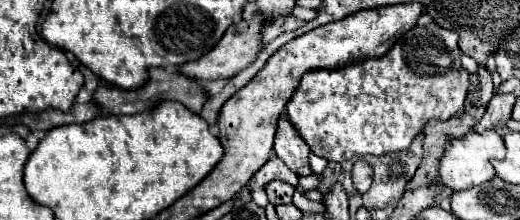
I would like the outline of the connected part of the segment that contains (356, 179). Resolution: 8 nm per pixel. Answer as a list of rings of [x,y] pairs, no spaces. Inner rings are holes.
[[[357,160],[351,168],[351,180],[353,180],[353,186],[357,192],[367,192],[369,186],[371,186],[371,176],[373,176],[373,170],[371,166],[365,162],[365,160]]]

